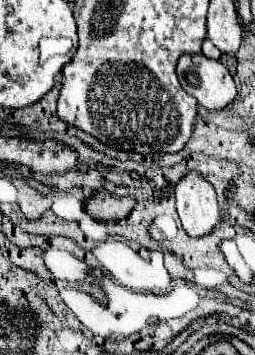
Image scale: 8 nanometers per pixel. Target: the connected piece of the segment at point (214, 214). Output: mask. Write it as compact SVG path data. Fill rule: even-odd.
M189 172L179 180L175 196L181 224L189 236L205 236L219 222L221 212L215 188L203 176L197 176L197 172Z

